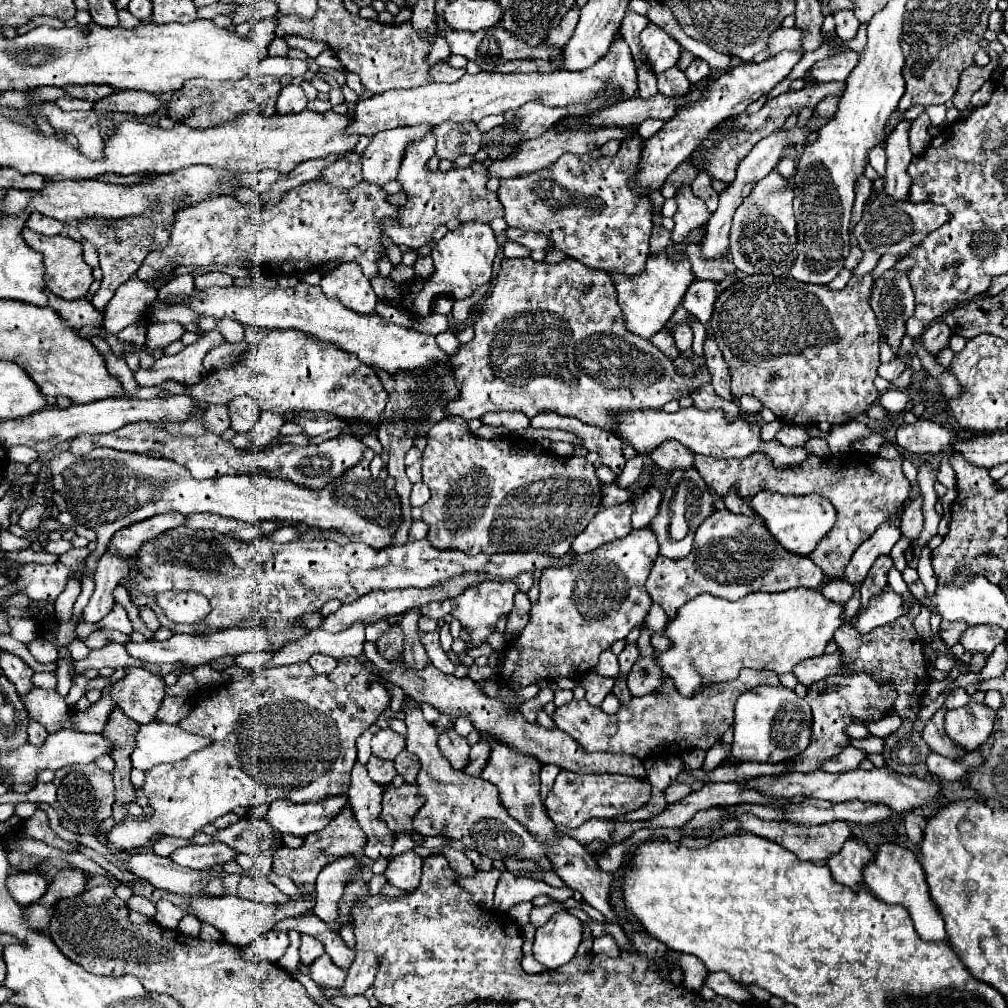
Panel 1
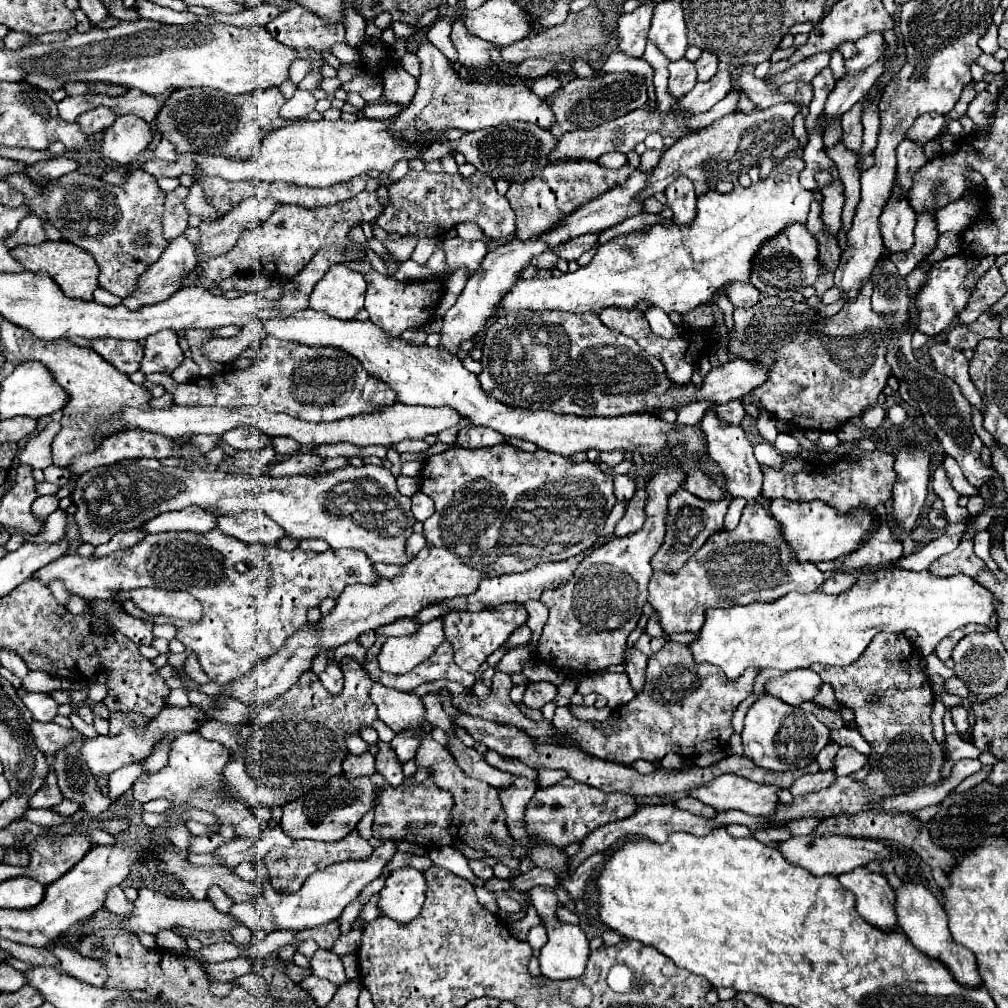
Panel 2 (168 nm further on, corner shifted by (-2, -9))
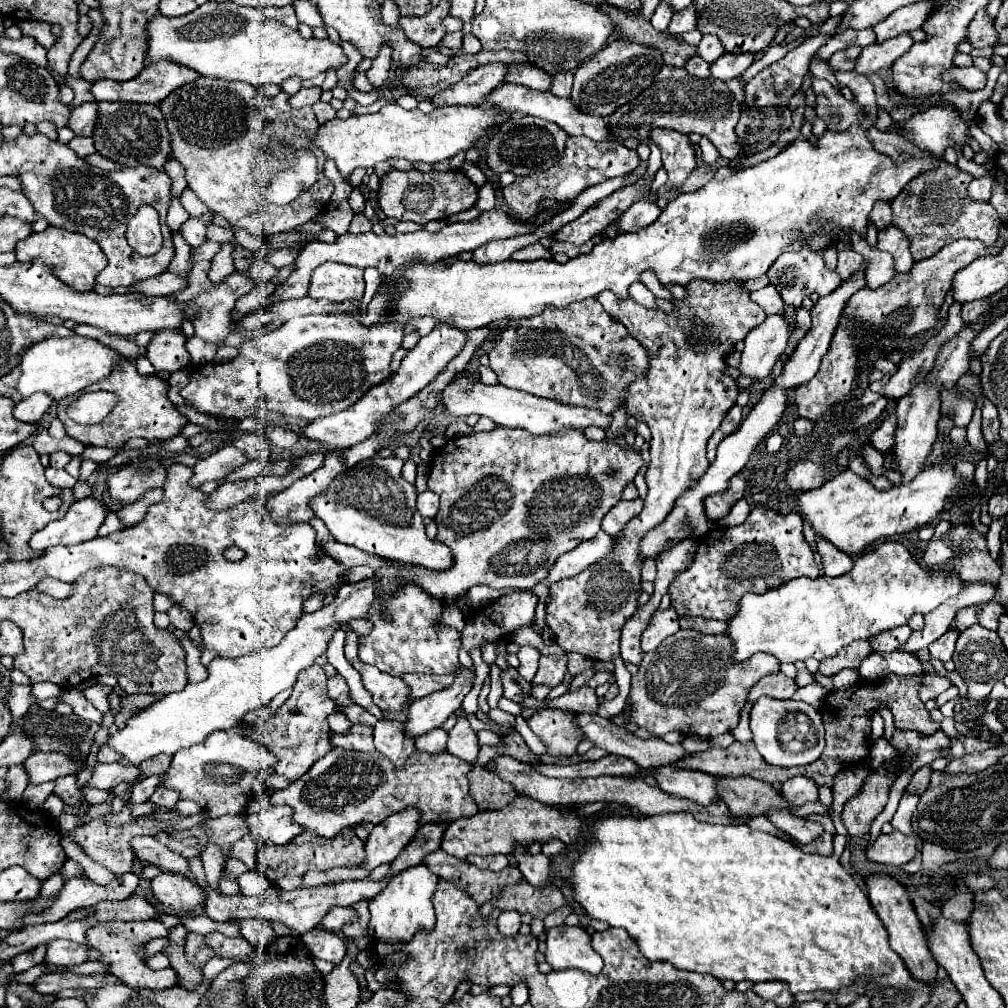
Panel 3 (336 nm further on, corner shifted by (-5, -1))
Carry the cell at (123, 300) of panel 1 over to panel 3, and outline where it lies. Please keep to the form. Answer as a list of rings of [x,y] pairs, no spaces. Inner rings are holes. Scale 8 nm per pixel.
[[[202,215],[202,217],[190,217],[182,227],[180,235],[188,245],[200,245],[206,241],[206,223],[212,221],[212,215]]]

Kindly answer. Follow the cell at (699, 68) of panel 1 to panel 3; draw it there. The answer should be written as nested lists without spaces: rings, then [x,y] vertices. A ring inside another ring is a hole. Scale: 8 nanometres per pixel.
[[[702,35],[702,41],[696,49],[696,53],[706,61],[706,63],[714,63],[718,57],[724,55],[724,49],[718,41],[718,37],[712,37],[712,35]]]

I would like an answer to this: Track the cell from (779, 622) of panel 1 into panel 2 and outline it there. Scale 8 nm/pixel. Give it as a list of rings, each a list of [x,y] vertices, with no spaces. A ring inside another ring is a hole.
[[[883,567],[877,571],[863,573],[851,587],[851,591],[839,595],[827,595],[823,591],[813,591],[805,595],[787,593],[787,597],[781,597],[779,601],[771,603],[709,609],[705,627],[699,633],[699,639],[691,645],[691,651],[697,663],[713,663],[721,667],[729,679],[737,679],[747,667],[773,667],[779,671],[809,669],[815,663],[847,667],[865,651],[865,647],[877,633],[903,633],[905,629],[915,629],[919,637],[914,645],[921,655],[926,657],[935,651],[935,645],[943,637],[947,637],[957,627],[965,627],[969,623],[987,625],[989,619],[995,615],[995,605],[995,597],[967,575],[937,577],[927,569],[917,573],[903,567]]]

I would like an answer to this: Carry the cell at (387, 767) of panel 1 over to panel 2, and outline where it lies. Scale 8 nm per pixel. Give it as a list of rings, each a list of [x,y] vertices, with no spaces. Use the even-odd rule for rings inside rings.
[[[379,741],[377,743],[377,773],[381,773],[393,787],[399,787],[403,781],[403,769],[401,763],[395,761],[395,751],[389,747],[389,743]]]

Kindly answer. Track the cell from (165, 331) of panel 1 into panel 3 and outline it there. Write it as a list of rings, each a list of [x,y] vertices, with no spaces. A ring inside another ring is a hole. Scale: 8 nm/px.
[[[160,329],[154,333],[146,347],[146,357],[156,371],[174,373],[190,363],[190,353],[186,351],[186,337],[176,329]]]

